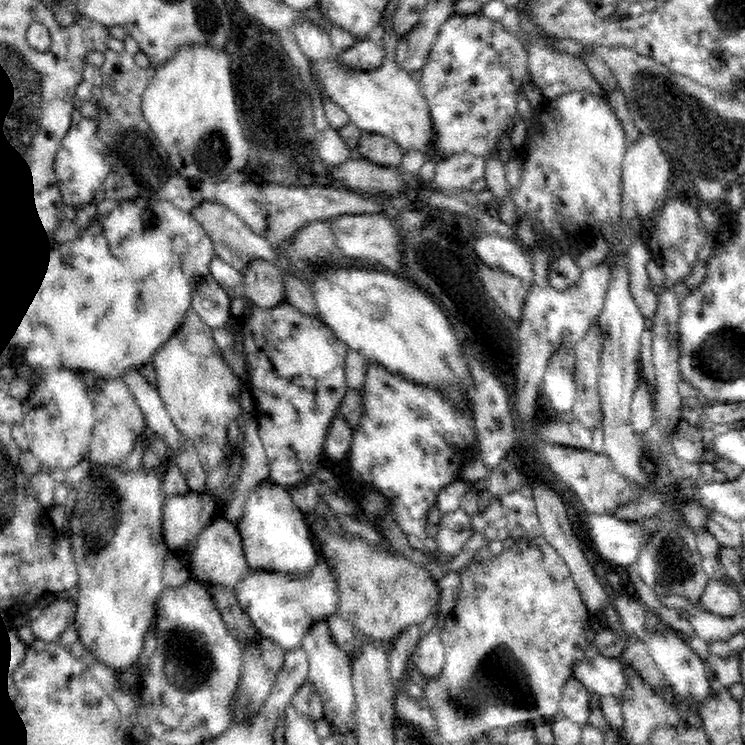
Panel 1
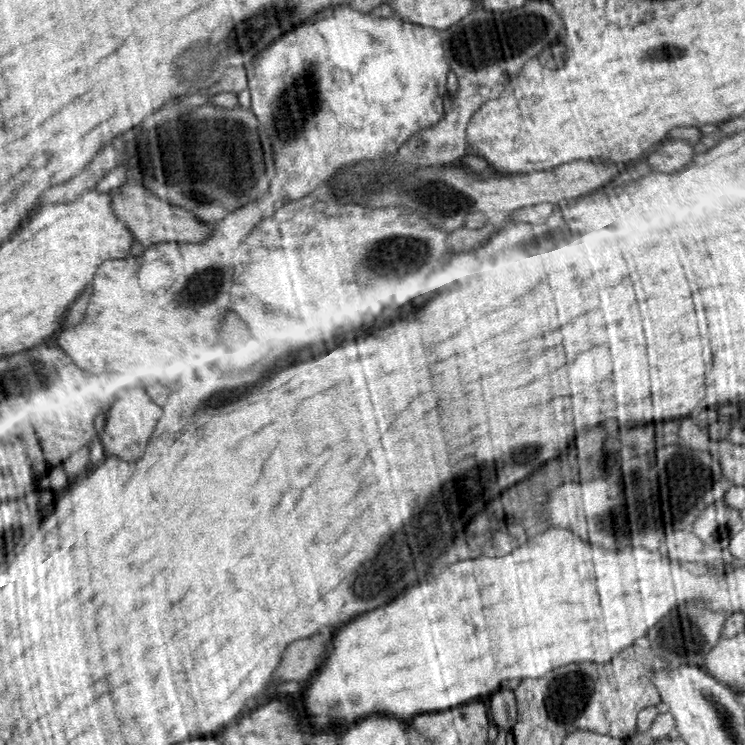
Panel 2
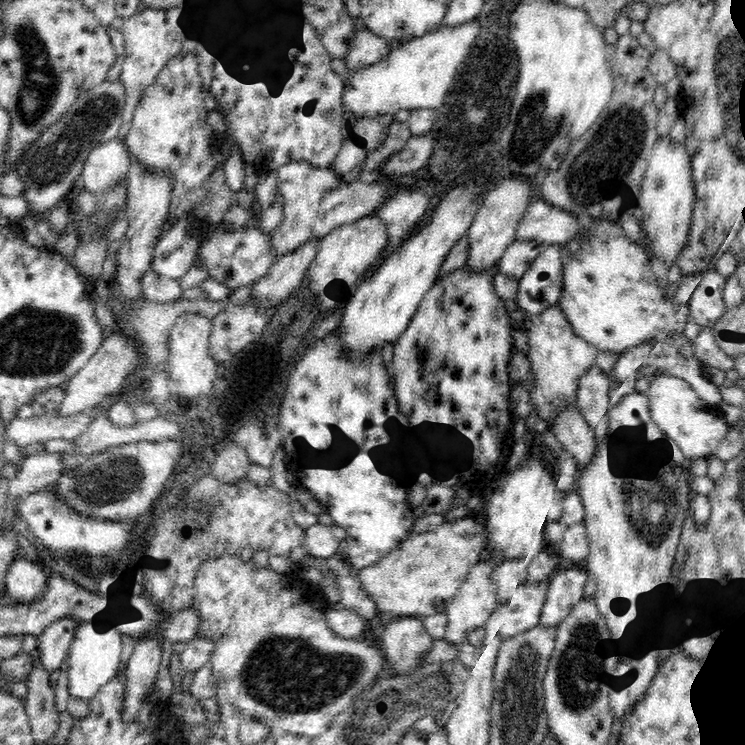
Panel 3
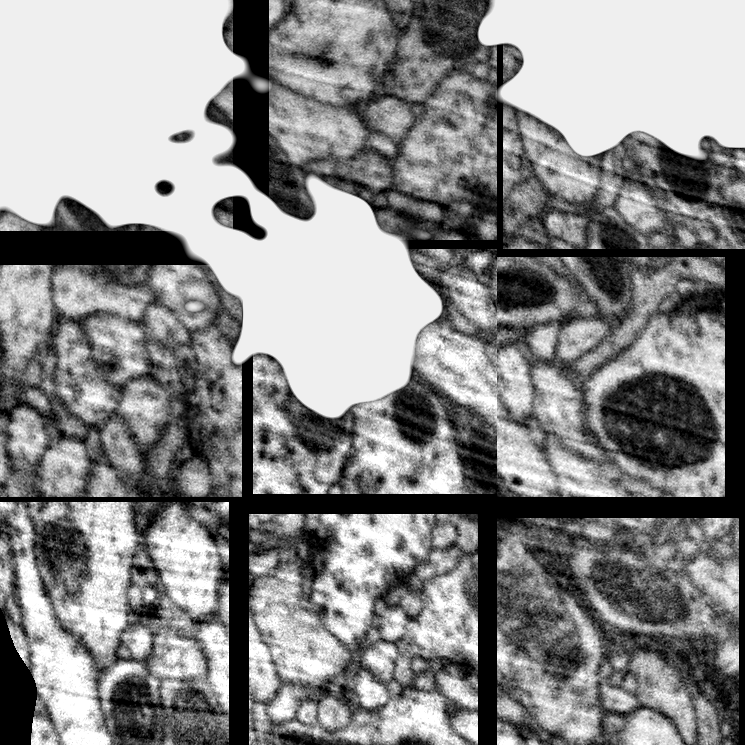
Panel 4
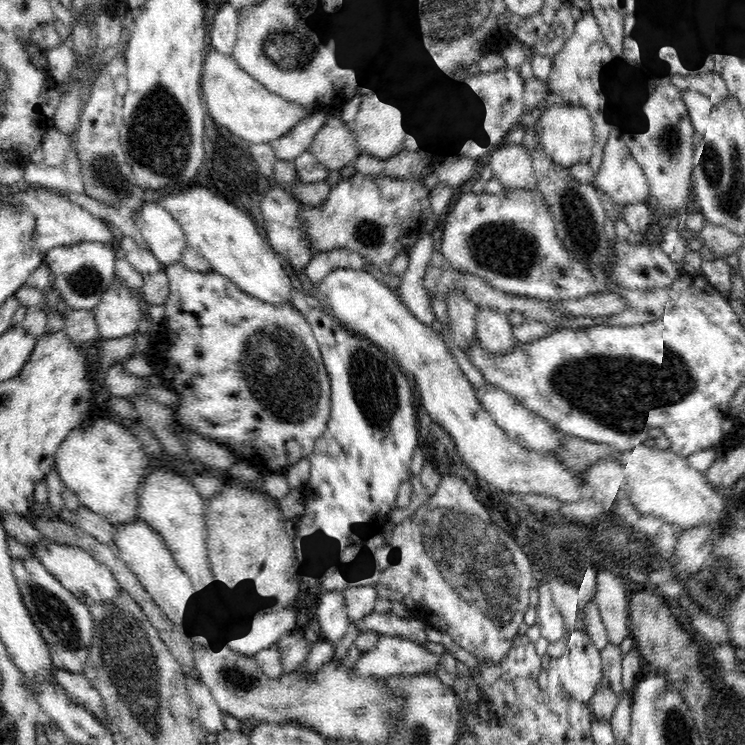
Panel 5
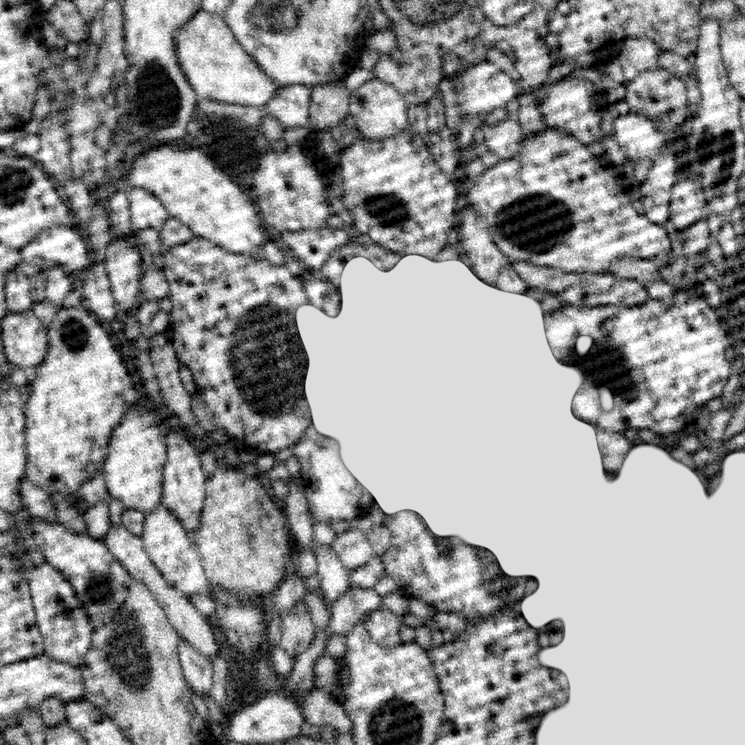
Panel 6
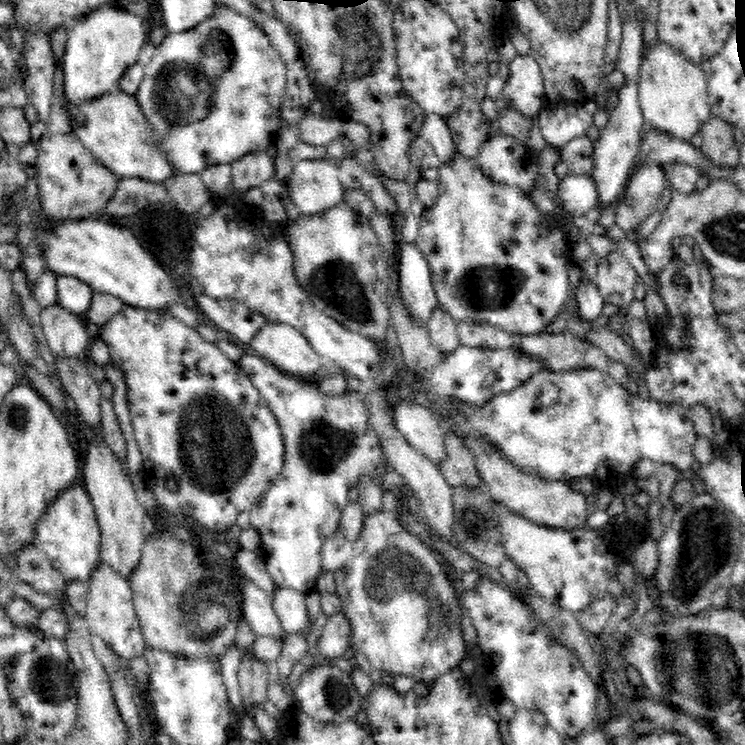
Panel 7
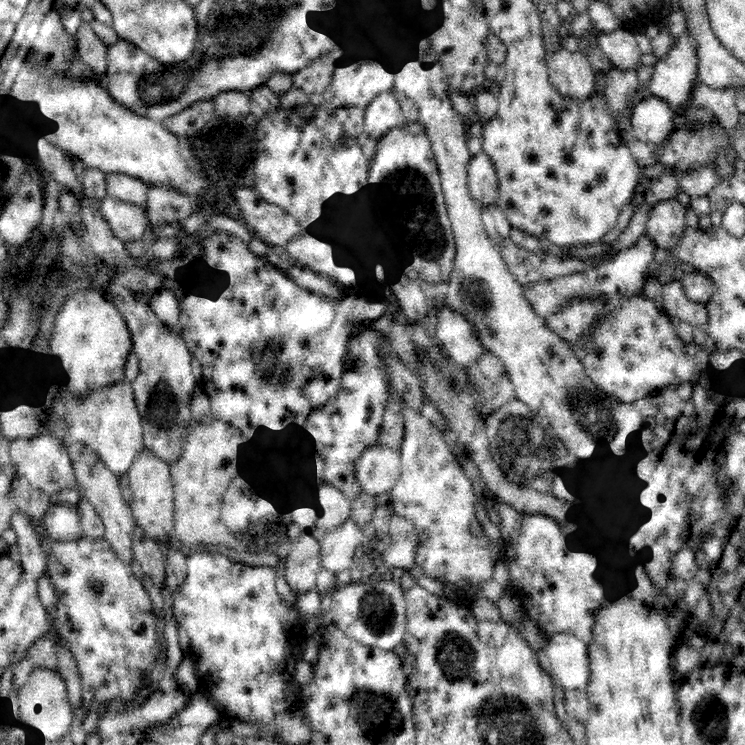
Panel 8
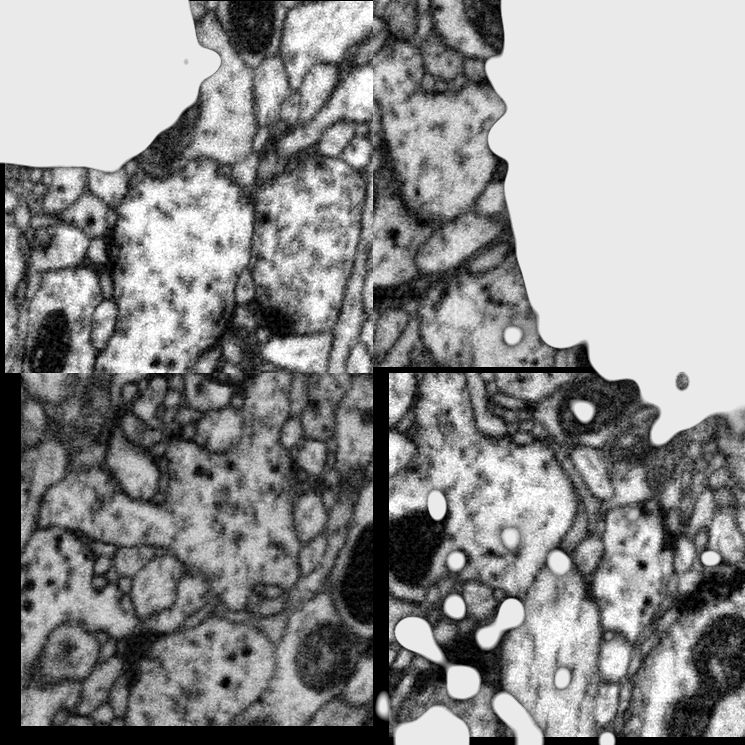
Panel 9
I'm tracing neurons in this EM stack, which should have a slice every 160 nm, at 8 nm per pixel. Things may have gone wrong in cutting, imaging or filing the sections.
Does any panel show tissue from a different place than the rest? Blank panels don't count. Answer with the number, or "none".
2

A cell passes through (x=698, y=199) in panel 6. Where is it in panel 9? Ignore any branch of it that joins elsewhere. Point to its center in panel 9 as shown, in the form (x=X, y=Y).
(x=154, y=589)

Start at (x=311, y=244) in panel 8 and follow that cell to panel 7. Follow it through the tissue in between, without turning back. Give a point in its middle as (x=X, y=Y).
(x=279, y=344)

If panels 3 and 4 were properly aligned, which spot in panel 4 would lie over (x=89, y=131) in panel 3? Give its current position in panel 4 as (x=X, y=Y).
(x=639, y=199)

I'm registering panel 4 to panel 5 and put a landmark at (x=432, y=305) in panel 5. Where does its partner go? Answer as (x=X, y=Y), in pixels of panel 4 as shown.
(x=494, y=329)

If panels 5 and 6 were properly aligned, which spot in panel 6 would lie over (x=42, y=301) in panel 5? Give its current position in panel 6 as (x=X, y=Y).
(x=53, y=299)

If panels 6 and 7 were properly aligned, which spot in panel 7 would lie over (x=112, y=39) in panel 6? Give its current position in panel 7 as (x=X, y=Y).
(x=41, y=129)

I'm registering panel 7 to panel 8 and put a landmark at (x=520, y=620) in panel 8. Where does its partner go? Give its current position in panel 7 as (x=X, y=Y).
(x=474, y=692)

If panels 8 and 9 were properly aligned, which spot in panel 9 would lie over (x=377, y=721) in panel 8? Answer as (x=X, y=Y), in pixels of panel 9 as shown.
(x=43, y=356)

